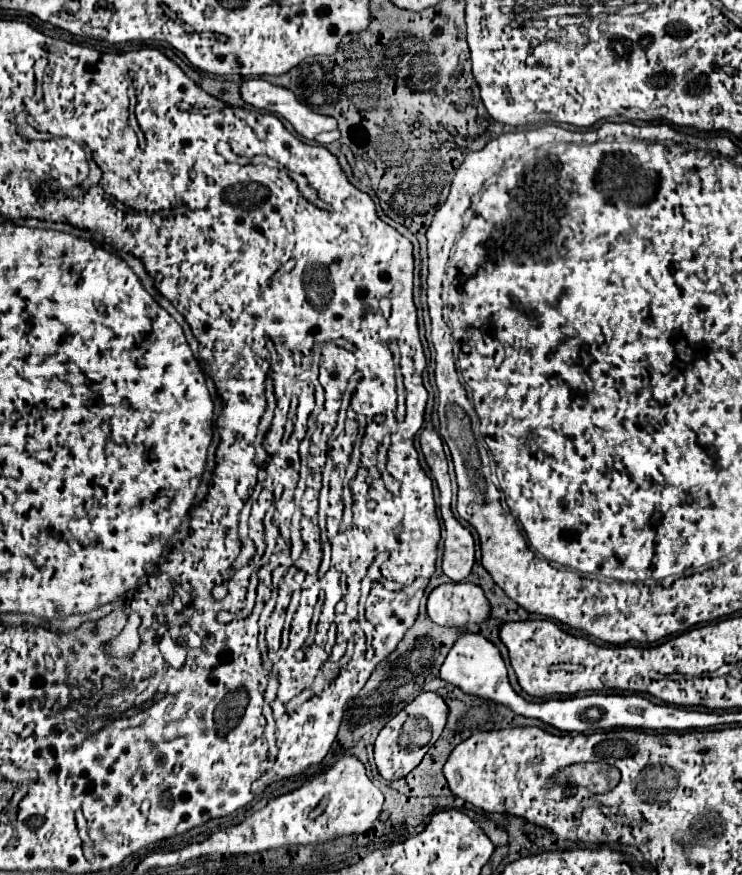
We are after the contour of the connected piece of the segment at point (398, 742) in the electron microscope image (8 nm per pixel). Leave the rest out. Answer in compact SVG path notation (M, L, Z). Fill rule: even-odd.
M420 693L414 701L410 701L398 715L394 715L384 725L384 729L376 737L374 761L378 773L386 781L406 777L422 761L422 757L434 745L434 741L440 737L442 727L446 725L446 717L448 717L448 705L438 693Z

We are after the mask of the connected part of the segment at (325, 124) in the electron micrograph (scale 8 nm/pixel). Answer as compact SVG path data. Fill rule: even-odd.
M264 79L244 81L240 87L240 95L248 105L284 117L306 139L314 139L318 133L334 131L338 127L336 119L318 115L302 105L290 89L272 85Z

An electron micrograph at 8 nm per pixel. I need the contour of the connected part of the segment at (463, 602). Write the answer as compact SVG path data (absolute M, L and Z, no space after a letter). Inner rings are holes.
M444 583L438 585L426 603L428 617L436 625L462 627L466 623L480 623L486 619L486 597L474 583Z

